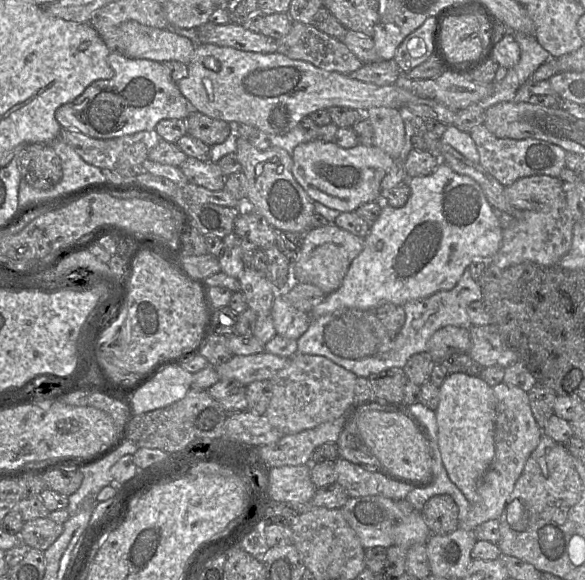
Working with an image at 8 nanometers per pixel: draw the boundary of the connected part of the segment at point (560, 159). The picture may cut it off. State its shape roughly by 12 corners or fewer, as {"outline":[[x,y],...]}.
{"outline":[[470,135],[479,164],[504,187],[558,177],[566,151],[535,138]]}

